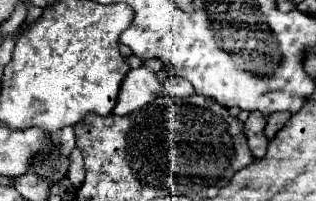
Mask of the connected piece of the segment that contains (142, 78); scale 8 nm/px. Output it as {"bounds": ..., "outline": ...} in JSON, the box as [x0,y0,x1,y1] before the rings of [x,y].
{"bounds":[115,67,165,115],"outline":[[[147,67],[131,69],[121,85],[119,99],[115,105],[115,115],[129,115],[163,93],[165,93],[165,87],[155,77],[153,71],[149,71]]]}

